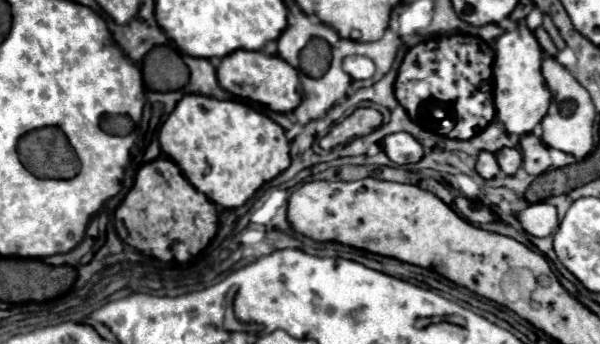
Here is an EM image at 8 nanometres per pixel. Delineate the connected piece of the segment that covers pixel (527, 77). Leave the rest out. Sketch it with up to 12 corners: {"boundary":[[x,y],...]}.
{"boundary":[[518,23],[494,43],[496,117],[528,135],[550,105],[542,49]]}

